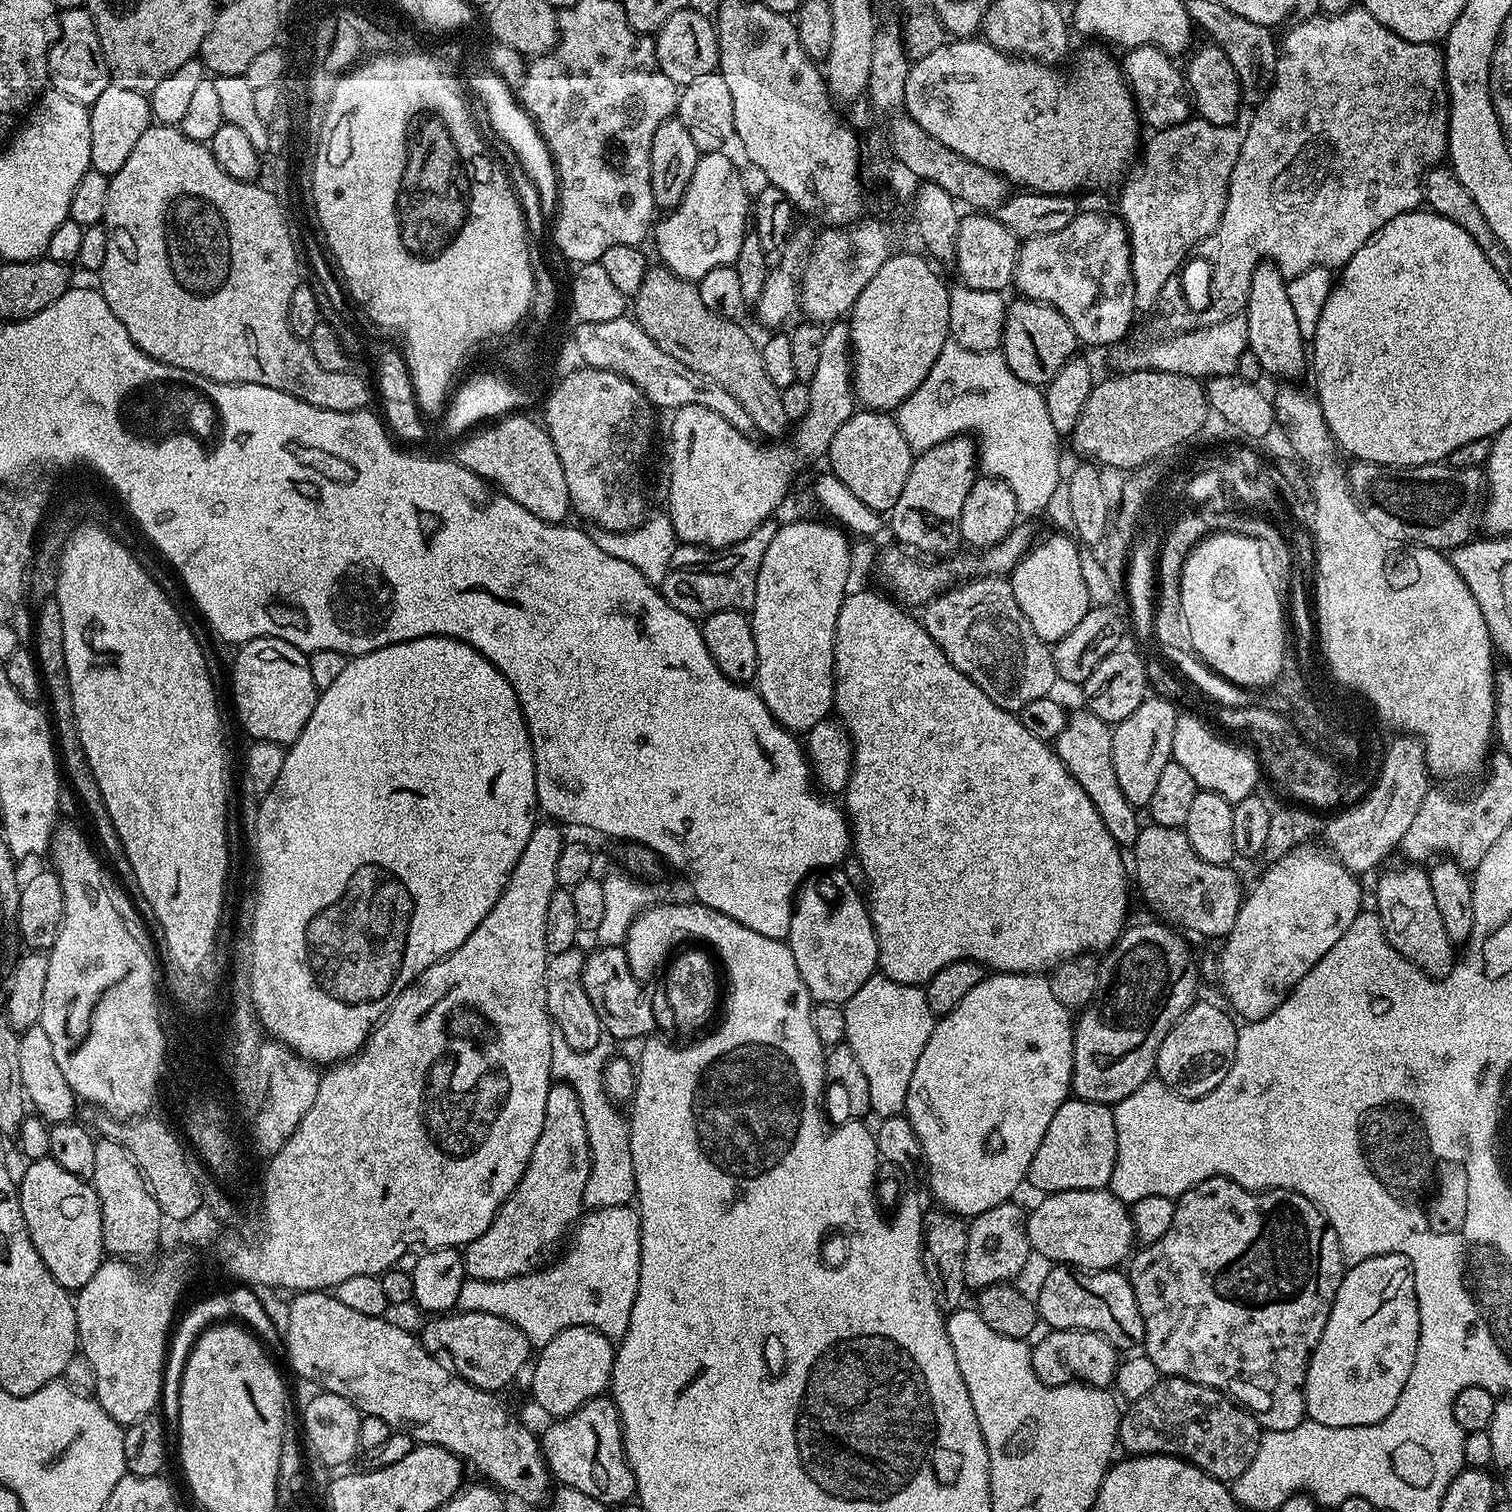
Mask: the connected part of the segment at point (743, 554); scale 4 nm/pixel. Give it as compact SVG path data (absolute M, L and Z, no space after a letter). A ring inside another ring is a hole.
M772 522L758 526L750 538L742 538L742 542L729 548L700 548L697 544L681 543L670 558L668 573L658 583L660 593L674 610L682 610L682 614L693 618L719 612L751 613L758 566L762 566L766 546L770 546L776 529L777 525Z

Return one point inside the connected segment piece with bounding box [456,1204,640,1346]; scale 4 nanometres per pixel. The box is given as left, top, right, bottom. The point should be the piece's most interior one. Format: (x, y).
(594, 1285)

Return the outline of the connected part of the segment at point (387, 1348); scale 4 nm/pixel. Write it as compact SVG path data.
M327 1291L319 1292L297 1292L291 1297L293 1300L288 1304L288 1334L286 1330L286 1346L288 1342L288 1360L292 1363L292 1368L304 1380L309 1380L312 1384L317 1384L317 1389L333 1392L342 1398L349 1400L354 1407L360 1409L364 1416L377 1416L382 1418L382 1422L388 1424L389 1429L404 1432L410 1439L414 1440L417 1445L421 1444L437 1444L438 1447L444 1447L446 1451L452 1452L458 1456L460 1460L472 1463L478 1471L481 1472L485 1481L491 1482L501 1493L507 1494L509 1497L517 1496L524 1504L540 1504L543 1505L549 1499L550 1487L548 1488L548 1480L550 1481L550 1473L548 1464L544 1460L544 1454L540 1450L540 1442L537 1433L532 1433L524 1424L519 1424L514 1417L508 1413L508 1408L499 1399L499 1395L487 1392L481 1388L475 1388L470 1382L466 1382L451 1368L442 1366L440 1362L434 1359L428 1351L420 1345L419 1339L415 1335L411 1336L404 1328L399 1328L396 1324L391 1324L388 1318L384 1316L371 1316L370 1314L358 1314L358 1310L350 1310L350 1306L346 1306L343 1302L338 1302L335 1294L329 1294Z

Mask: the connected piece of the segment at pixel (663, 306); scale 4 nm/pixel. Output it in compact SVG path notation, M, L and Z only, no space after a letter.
M663 266L649 267L642 286L634 297L636 323L670 354L678 358L682 366L704 375L726 387L738 402L742 403L746 413L752 418L754 430L766 436L776 438L789 427L790 421L782 407L780 389L776 388L766 375L758 344L731 317L718 315L703 305L696 284L675 276Z

